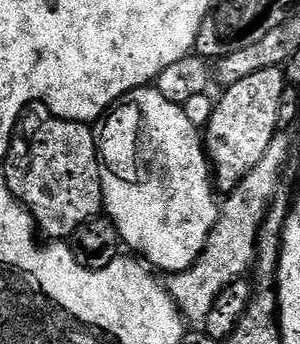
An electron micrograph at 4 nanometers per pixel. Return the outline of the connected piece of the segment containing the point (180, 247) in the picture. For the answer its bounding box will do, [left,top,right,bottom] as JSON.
[98,84,221,274]

